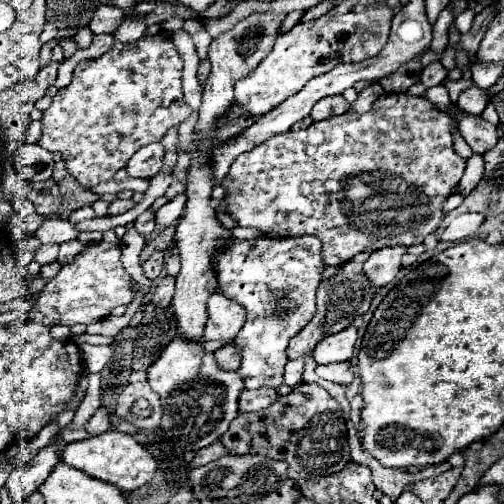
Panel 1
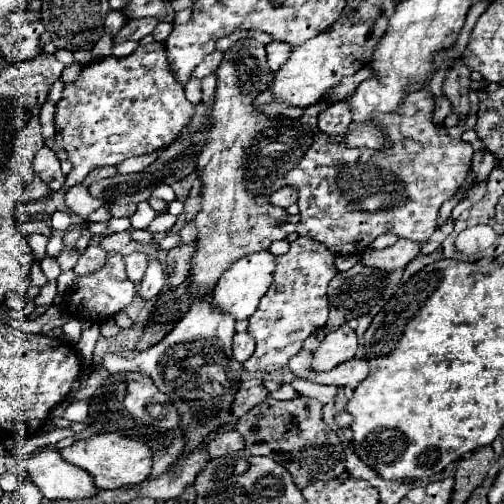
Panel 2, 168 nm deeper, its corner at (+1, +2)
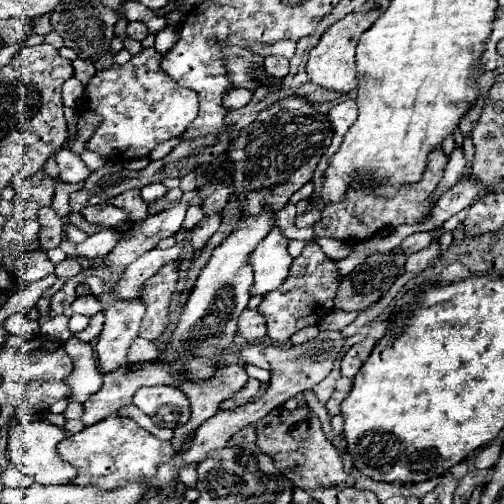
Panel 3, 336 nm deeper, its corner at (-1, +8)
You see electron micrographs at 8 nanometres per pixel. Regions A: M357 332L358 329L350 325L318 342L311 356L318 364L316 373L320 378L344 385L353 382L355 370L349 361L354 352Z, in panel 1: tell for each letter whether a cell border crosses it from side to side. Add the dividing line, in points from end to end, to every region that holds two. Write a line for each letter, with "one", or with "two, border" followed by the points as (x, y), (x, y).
A: two, border (348, 361), (340, 360), (318, 365)

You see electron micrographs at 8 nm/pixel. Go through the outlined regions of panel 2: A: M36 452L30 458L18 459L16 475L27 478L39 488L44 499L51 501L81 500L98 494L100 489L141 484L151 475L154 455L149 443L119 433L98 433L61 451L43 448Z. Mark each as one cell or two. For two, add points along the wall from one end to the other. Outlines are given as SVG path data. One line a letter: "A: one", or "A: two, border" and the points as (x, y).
A: two, border (60, 451), (59, 453), (63, 458), (84, 469), (99, 489)

